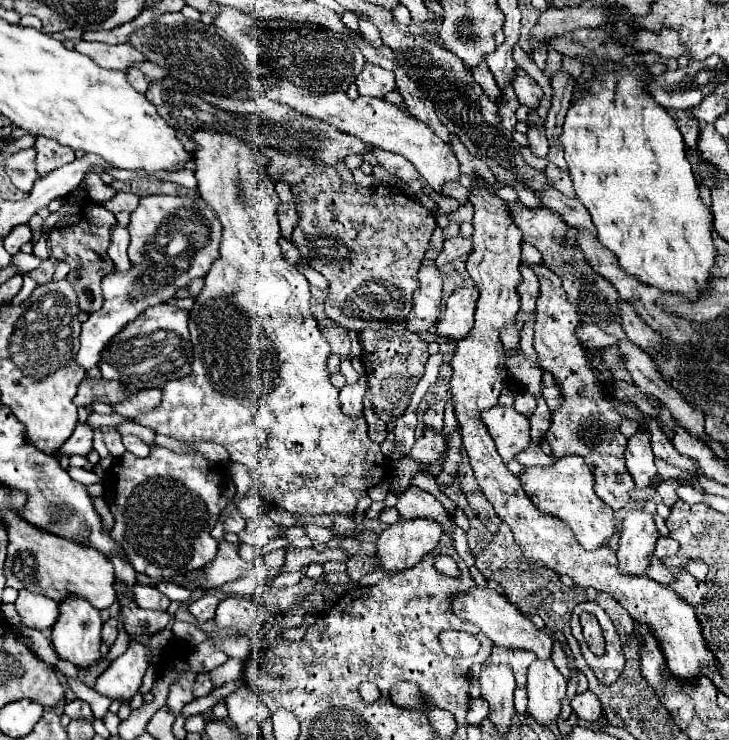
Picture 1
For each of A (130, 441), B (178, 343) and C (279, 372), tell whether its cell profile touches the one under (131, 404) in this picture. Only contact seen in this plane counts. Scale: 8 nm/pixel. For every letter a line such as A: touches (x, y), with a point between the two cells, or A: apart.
A: apart
B: touches (149, 388)
C: touches (151, 410)

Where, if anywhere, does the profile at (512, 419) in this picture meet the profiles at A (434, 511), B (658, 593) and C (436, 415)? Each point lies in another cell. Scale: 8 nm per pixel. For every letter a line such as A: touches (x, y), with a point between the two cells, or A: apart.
A: apart
B: touches (490, 434)
C: apart

